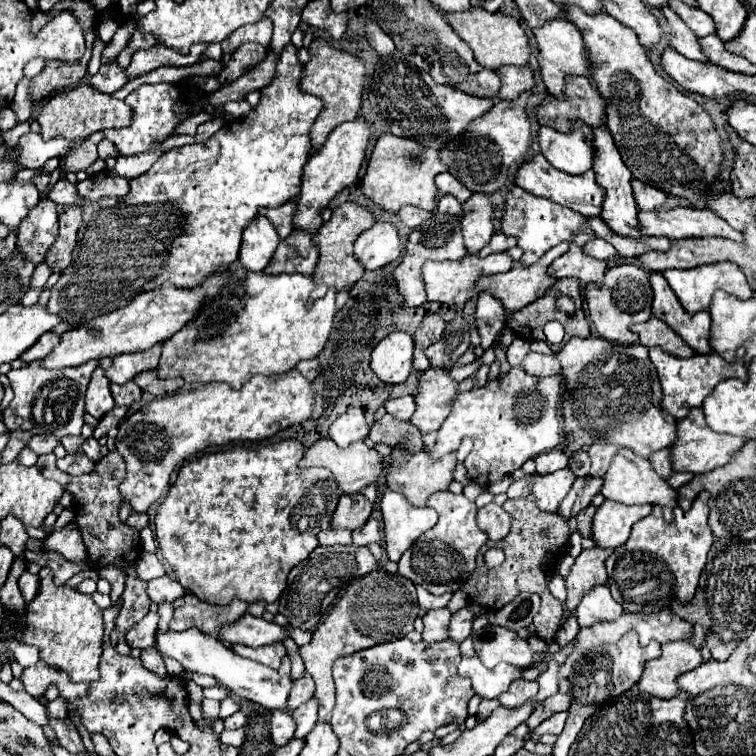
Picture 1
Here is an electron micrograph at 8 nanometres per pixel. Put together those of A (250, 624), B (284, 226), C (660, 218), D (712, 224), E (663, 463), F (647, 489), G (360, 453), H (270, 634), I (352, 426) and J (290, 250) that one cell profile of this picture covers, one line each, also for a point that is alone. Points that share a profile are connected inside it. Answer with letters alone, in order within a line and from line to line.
A H
B
C D
E
F
G
I
J

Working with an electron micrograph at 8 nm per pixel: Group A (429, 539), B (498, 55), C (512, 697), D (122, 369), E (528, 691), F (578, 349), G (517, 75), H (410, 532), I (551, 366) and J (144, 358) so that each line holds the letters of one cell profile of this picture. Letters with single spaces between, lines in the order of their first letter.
A
B
C E
D J
F
G
H
I

